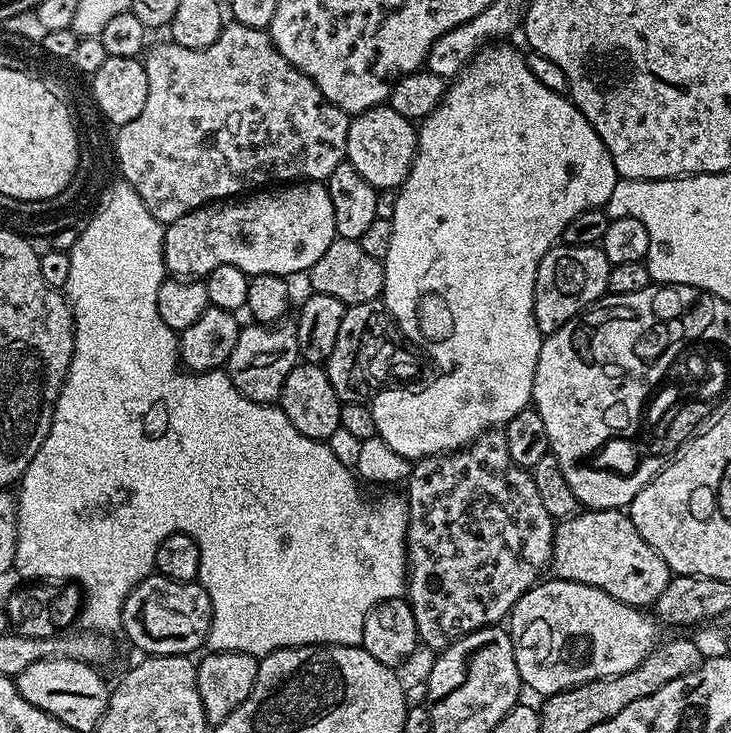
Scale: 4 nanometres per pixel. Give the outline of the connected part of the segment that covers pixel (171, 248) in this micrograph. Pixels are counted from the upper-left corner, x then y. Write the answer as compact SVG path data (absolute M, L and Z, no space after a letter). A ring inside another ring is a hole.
M319 180L288 182L239 198L206 204L167 225L164 230L164 267L176 278L203 278L210 274L210 270L218 270L218 266L238 266L238 270L248 273L249 277L274 274L292 278L295 272L307 273L337 239L334 202L330 202L327 183Z

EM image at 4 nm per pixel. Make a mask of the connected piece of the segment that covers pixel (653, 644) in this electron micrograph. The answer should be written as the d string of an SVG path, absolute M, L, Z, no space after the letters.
M548 579L533 584L510 613L514 662L527 691L529 688L540 698L547 698L595 680L626 674L652 655L658 644L658 624L647 611L618 602L594 586Z

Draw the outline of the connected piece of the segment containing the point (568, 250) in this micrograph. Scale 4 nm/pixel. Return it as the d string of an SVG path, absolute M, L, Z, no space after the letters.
M561 243L554 246L542 258L534 282L534 318L541 334L559 330L568 320L591 308L608 292L608 275L612 265L608 263L604 249L590 246L570 246Z

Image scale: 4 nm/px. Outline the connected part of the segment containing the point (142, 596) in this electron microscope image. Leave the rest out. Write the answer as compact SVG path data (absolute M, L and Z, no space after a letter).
M159 574L148 576L142 582L138 582L138 586L134 586L134 590L130 590L130 594L122 606L122 618L120 619L123 635L128 635L129 642L134 647L141 648L141 653L149 656L186 656L199 653L201 651L199 648L205 647L211 625L210 596L206 594L203 584L174 582Z

